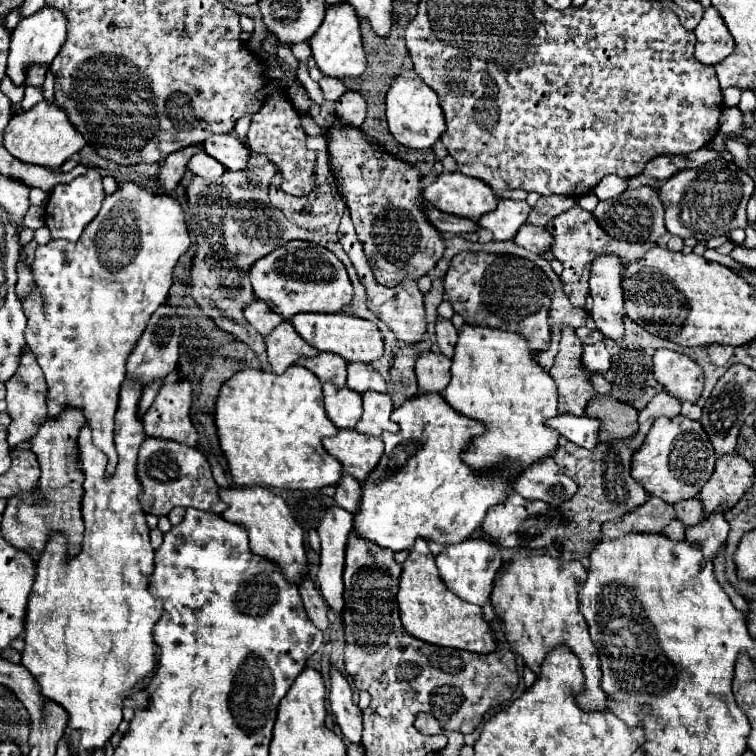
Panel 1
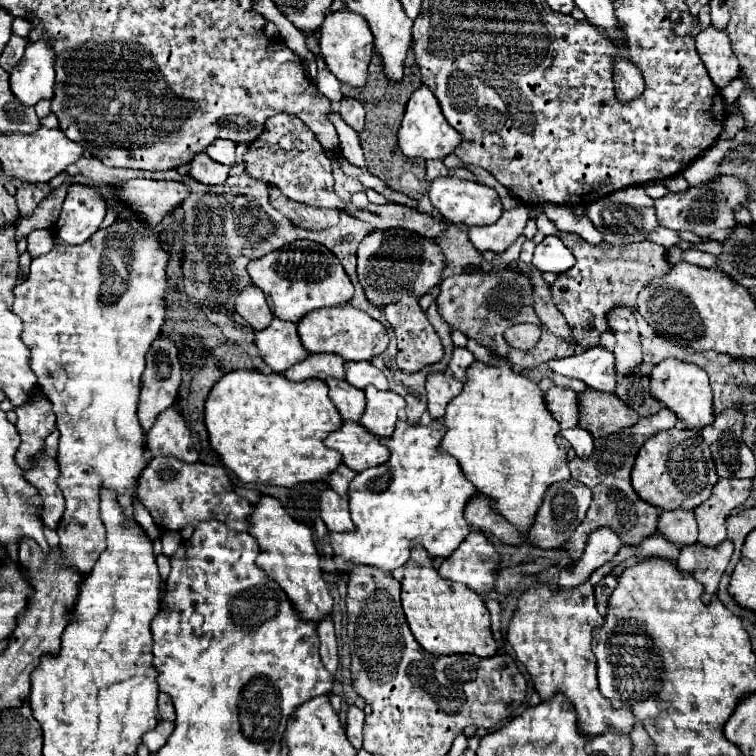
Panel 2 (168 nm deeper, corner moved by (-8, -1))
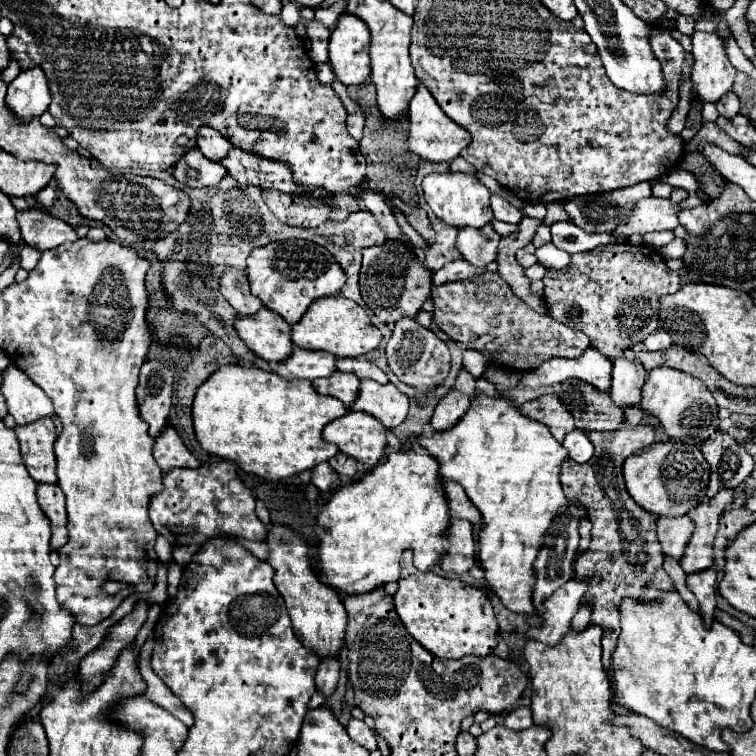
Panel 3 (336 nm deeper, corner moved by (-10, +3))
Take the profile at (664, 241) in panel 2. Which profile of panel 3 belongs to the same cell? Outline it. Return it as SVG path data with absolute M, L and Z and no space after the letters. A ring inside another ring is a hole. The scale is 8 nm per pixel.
M554 222L550 228L552 228L552 242L568 254L586 252L586 250L594 250L596 246L618 242L612 234L588 234L572 222Z

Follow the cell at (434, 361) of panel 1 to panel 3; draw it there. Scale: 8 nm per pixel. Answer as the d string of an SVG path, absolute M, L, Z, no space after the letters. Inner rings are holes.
M456 388L448 390L448 394L438 402L436 410L434 410L434 416L430 420L432 428L434 430L446 430L450 428L452 424L456 424L462 414L468 410L470 406L470 398L462 392L458 392Z

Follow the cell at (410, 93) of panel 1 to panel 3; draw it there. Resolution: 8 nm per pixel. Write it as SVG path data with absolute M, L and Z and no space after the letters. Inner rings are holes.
M418 86L414 98L410 100L410 112L408 112L408 120L410 120L410 130L408 130L408 148L418 154L424 160L430 162L450 162L454 160L462 148L468 146L468 142L472 140L472 136L458 126L454 120L450 120L442 108L438 106L438 102L434 100L434 96L430 94L430 90L426 86Z

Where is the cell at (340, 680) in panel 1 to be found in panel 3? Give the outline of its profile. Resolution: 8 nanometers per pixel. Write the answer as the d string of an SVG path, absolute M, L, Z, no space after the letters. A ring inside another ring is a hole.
M352 718L346 728L348 728L348 736L350 736L354 742L358 742L360 746L364 746L366 750L374 750L374 748L376 748L376 738L374 738L372 730L370 730L362 720Z

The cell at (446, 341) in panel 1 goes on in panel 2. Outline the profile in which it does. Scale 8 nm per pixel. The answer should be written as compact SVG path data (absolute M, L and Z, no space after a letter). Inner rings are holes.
M454 348L454 354L452 354L452 360L448 364L448 370L452 372L452 376L460 382L466 382L466 370L474 364L474 354L468 352L466 348Z

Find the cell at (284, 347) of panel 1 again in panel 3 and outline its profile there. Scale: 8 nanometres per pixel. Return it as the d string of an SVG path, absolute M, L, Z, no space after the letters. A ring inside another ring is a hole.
M268 308L252 316L238 316L234 326L246 346L266 362L278 364L292 354L292 326Z

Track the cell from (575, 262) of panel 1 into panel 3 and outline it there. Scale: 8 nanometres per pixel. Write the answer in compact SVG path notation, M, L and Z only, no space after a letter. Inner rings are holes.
M612 244L572 254L566 270L546 272L544 286L544 300L550 316L584 332L594 348L614 360L658 328L658 298L676 292L680 288L680 276L646 246Z

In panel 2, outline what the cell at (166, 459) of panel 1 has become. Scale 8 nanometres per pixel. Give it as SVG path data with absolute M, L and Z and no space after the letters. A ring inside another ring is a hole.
M172 458L150 460L148 468L140 476L138 500L152 514L158 528L170 532L178 532L184 526L196 528L196 524L204 520L220 520L232 530L248 532L248 516L254 512L250 502L232 490L230 476L222 466L208 466L202 462L180 464L180 460Z

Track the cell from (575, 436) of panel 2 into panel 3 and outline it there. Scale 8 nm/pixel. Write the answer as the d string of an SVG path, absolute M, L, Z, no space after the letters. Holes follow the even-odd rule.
M578 428L566 434L564 446L570 450L570 458L574 462L580 462L580 464L588 462L592 458L592 454L594 454L594 446L590 444L586 432L584 430L578 430Z

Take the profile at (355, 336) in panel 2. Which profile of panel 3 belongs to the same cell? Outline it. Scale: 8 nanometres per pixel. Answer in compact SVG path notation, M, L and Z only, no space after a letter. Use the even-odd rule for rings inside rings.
M338 294L316 300L306 310L306 316L302 316L302 320L292 326L292 342L304 350L326 350L338 358L344 358L344 356L364 356L376 350L382 342L382 334L370 322L362 306Z

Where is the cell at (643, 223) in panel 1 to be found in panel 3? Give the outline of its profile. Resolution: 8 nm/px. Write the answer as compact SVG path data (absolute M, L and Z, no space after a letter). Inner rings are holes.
M634 184L630 188L600 192L592 196L576 196L566 202L570 222L586 232L614 232L614 228L630 216L630 208L650 196L650 184Z

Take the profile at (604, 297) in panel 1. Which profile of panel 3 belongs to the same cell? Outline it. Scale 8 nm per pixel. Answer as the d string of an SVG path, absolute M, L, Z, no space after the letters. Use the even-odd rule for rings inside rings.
M622 354L618 360L614 360L610 388L612 400L622 408L638 404L646 376L648 372L642 368L642 364L638 364L638 360L630 358L630 354Z

